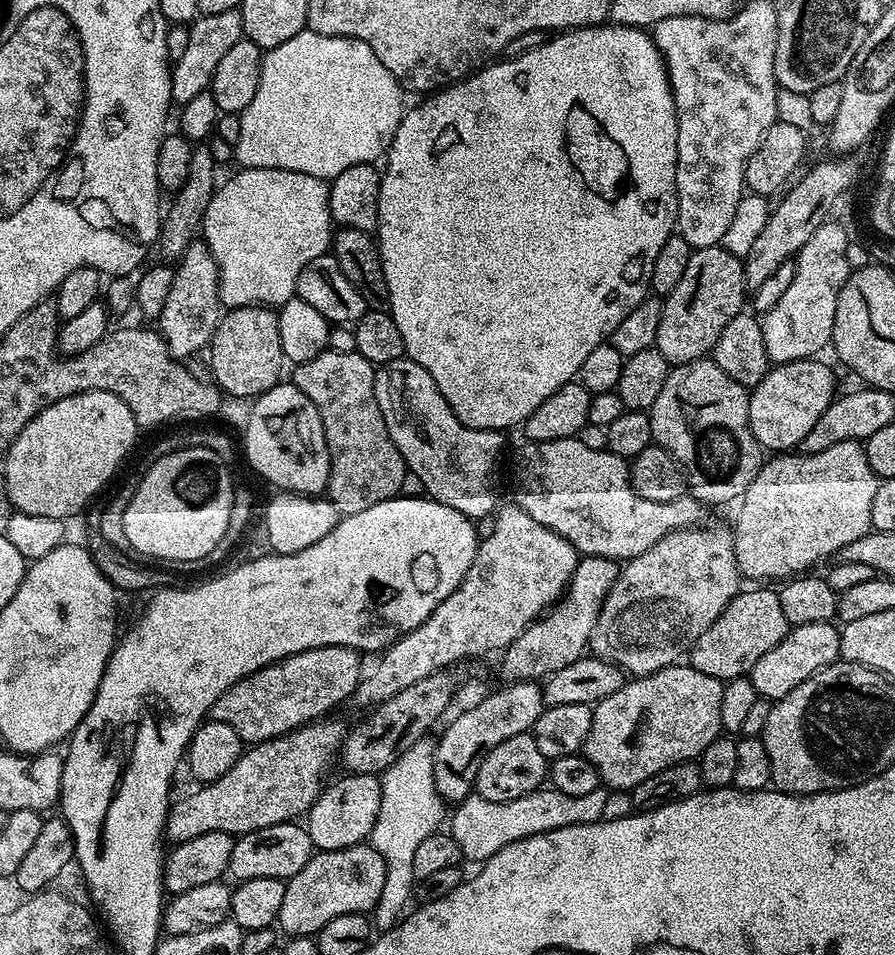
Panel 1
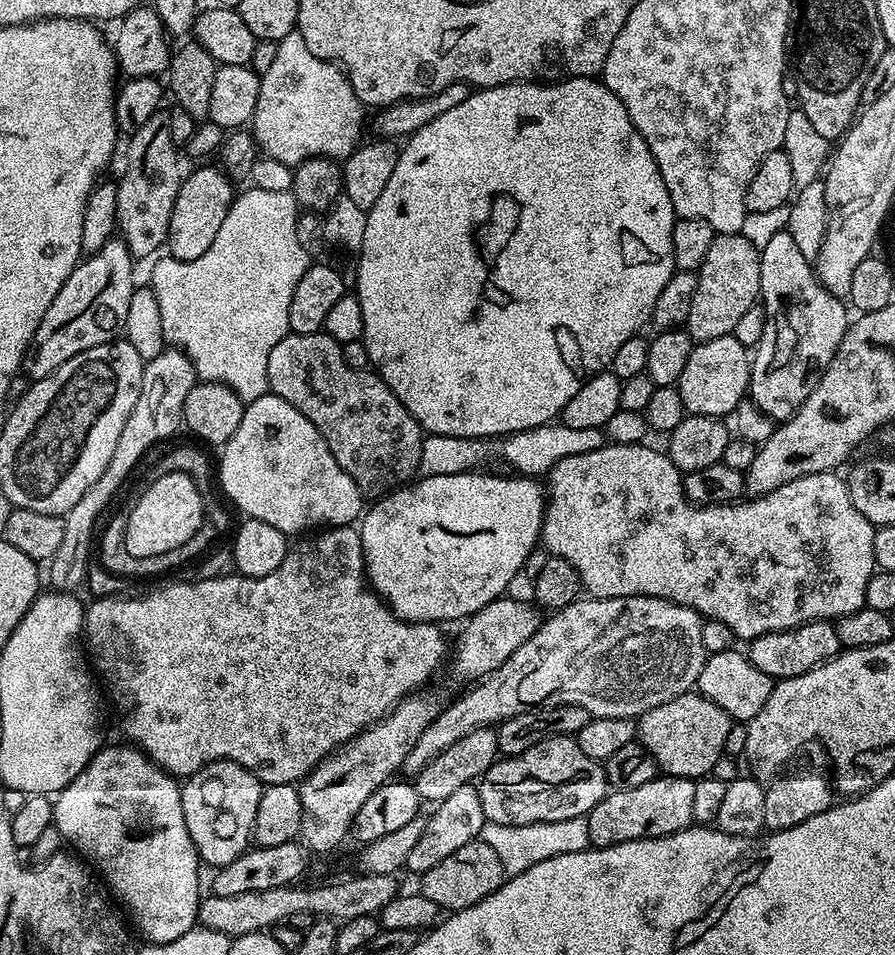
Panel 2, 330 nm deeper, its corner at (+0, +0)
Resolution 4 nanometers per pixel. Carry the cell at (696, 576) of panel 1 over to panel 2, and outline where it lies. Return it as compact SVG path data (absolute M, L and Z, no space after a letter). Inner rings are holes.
M623 596L622 598L581 598L565 608L553 611L552 616L541 623L530 642L522 642L518 650L497 672L484 677L465 696L457 698L453 704L445 703L440 713L433 718L430 726L422 730L422 738L414 742L410 754L406 754L402 772L405 777L415 778L438 754L442 754L454 742L458 742L475 728L499 725L518 714L536 712L539 708L553 708L563 704L582 706L592 716L610 718L638 718L654 706L670 702L683 692L696 688L698 674L706 659L702 642L705 617L681 604L663 600L657 596Z

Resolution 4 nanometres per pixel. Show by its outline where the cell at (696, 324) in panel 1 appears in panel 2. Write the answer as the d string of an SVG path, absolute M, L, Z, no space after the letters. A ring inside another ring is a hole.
M740 232L717 233L706 259L697 272L698 287L684 325L695 343L731 335L743 314L760 297L761 262L759 249Z

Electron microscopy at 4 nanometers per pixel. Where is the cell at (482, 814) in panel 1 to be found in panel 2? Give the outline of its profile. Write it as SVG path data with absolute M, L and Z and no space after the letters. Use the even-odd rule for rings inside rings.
M587 816L566 818L566 822L534 822L526 826L485 822L478 839L486 842L494 854L498 854L505 877L510 877L522 874L522 870L530 870L530 866L538 866L538 862L546 862L546 858L554 858L558 854L578 854L586 850L590 847L590 826Z

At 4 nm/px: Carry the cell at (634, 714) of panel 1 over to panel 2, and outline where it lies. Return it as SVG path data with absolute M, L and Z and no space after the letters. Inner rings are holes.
M699 691L683 692L662 706L654 706L638 717L638 743L651 754L657 769L666 776L696 780L711 773L714 762L724 755L726 734L730 734L732 717Z

